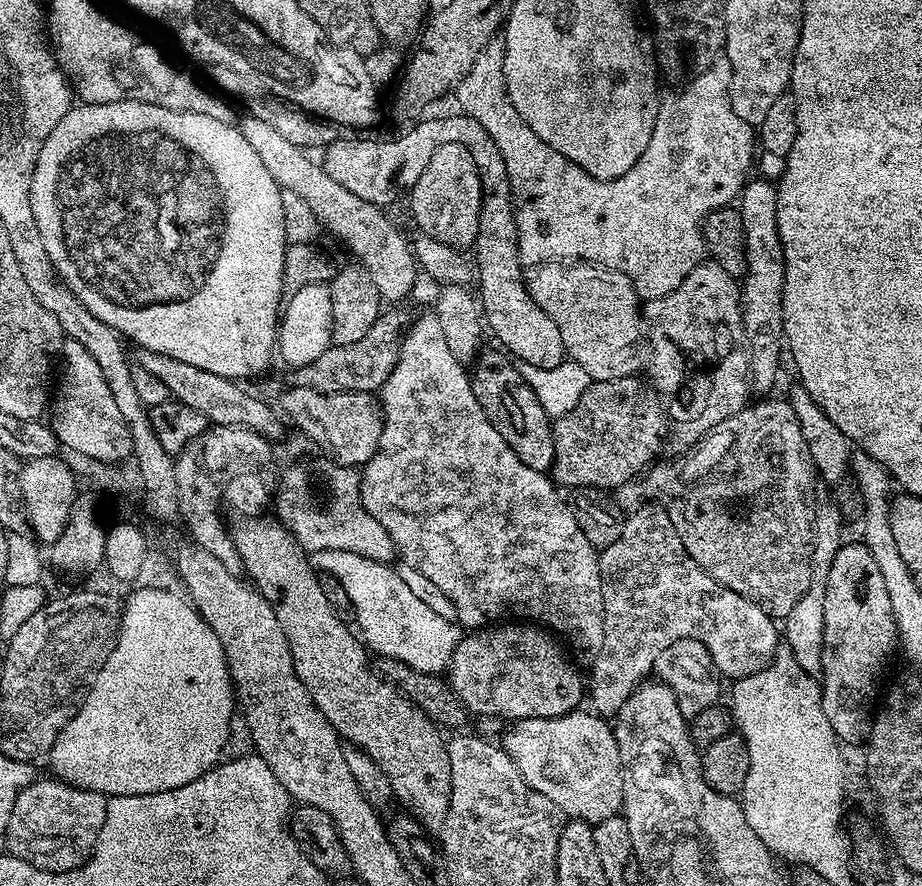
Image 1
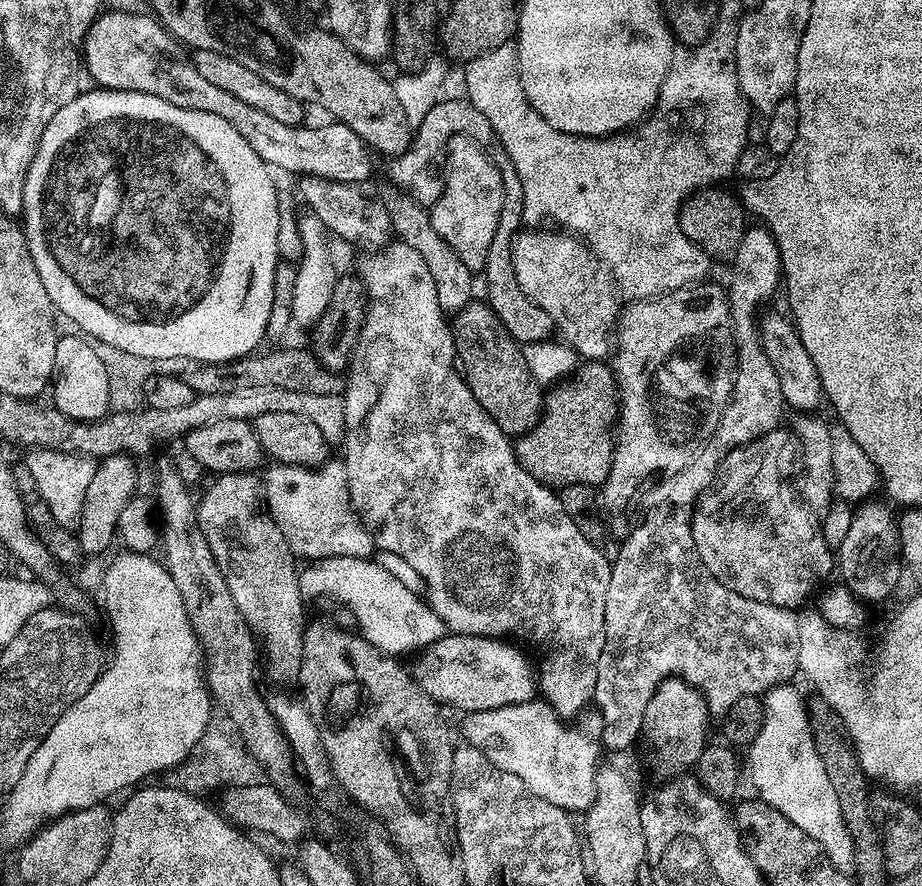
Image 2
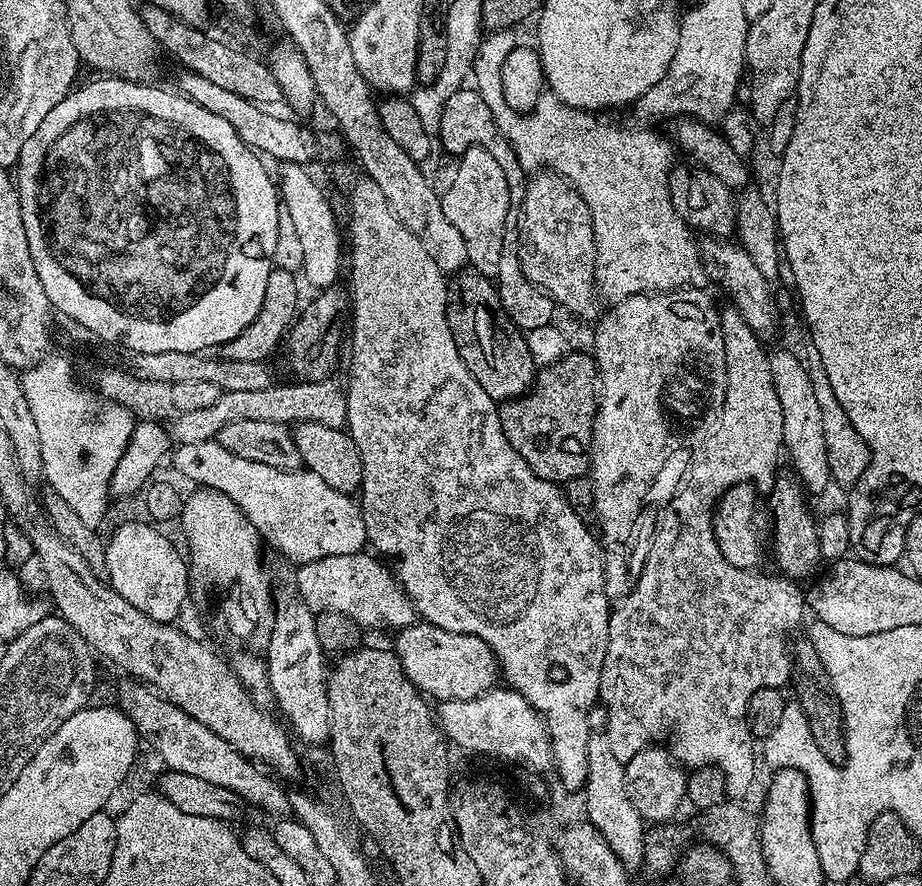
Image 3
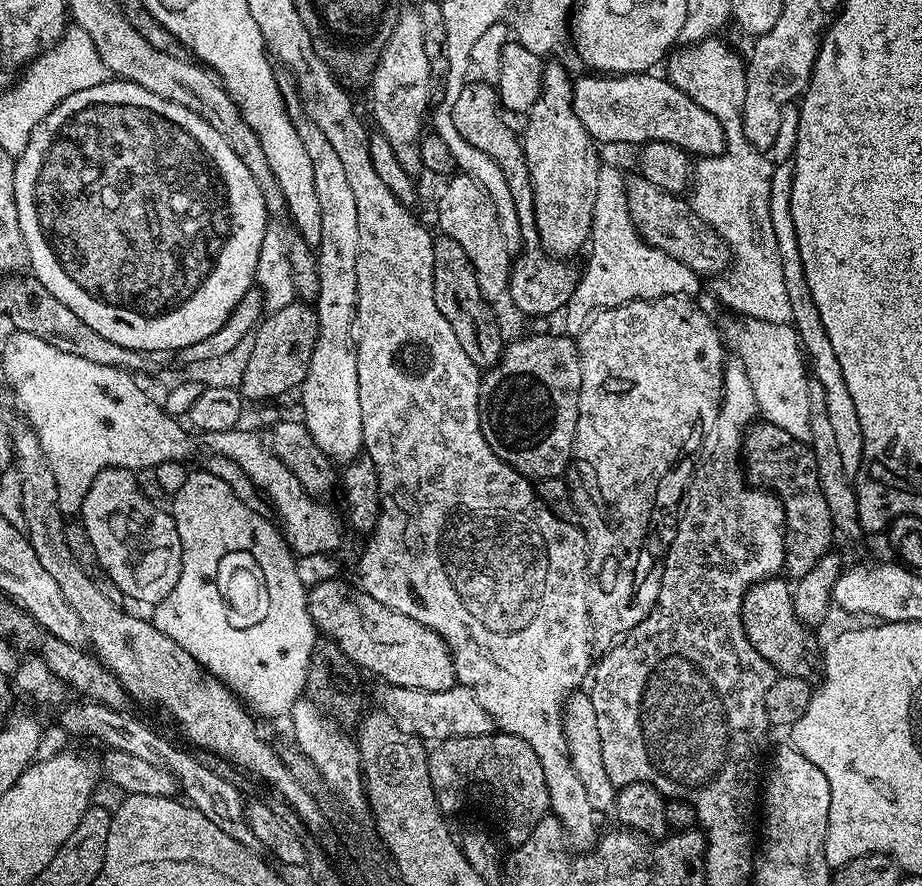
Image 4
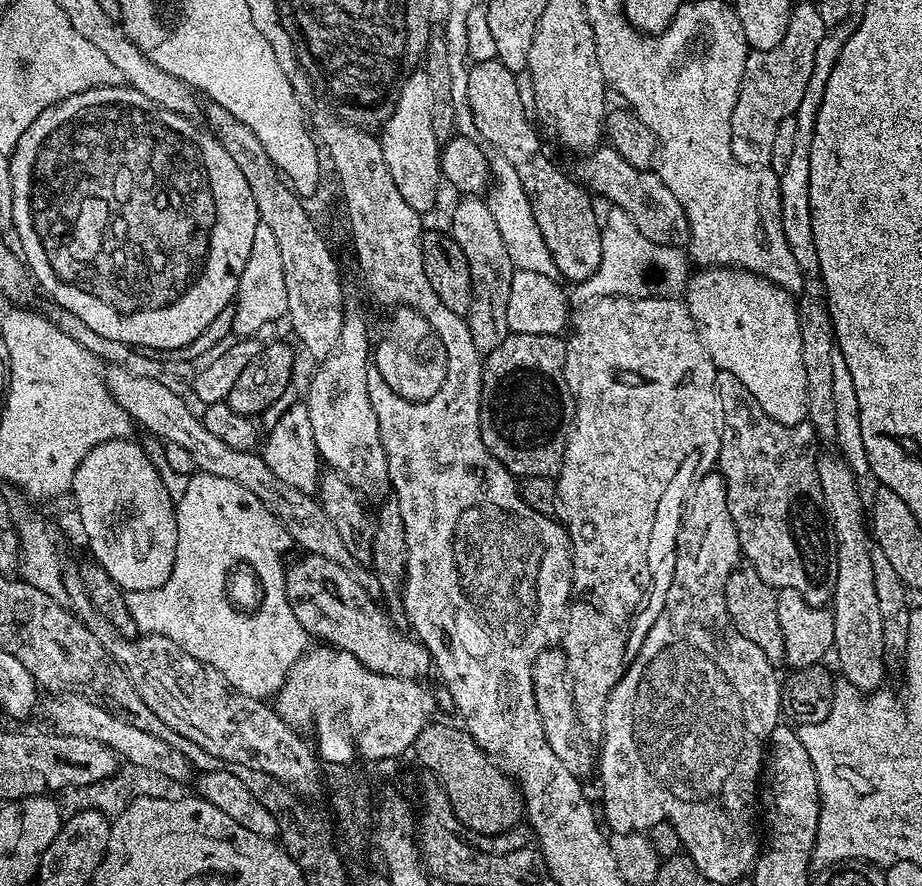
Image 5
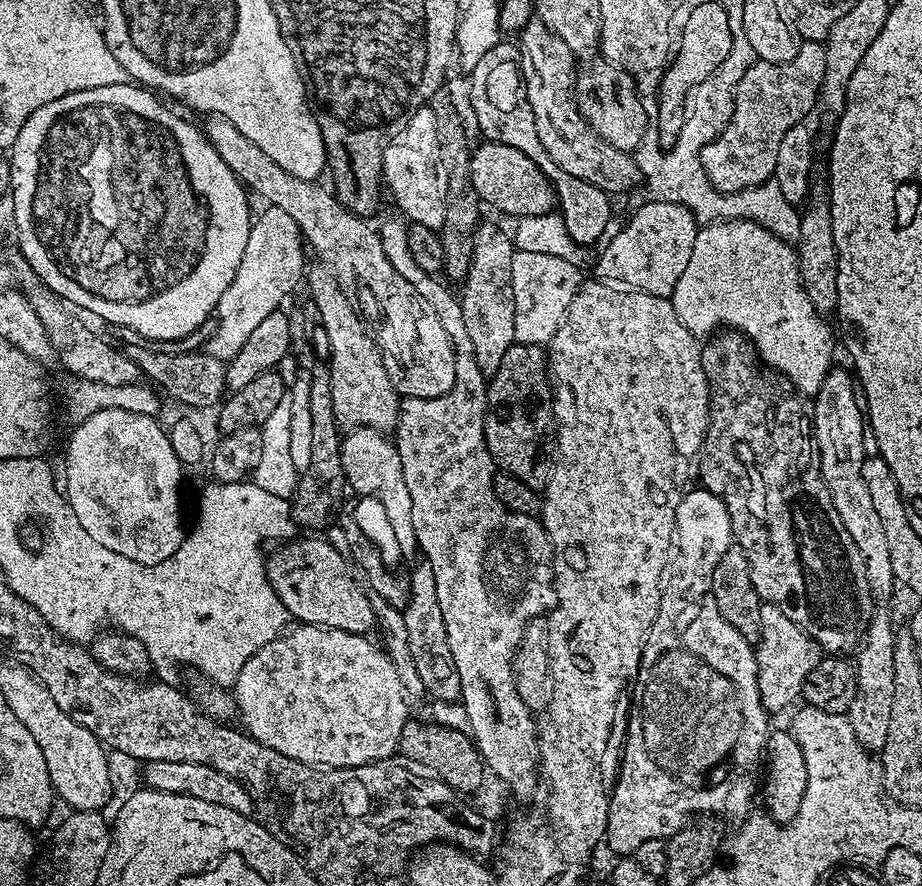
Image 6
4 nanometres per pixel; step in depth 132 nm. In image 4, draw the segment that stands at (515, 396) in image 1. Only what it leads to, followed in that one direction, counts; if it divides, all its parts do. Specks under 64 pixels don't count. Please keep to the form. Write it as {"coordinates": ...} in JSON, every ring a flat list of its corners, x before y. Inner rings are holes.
{"coordinates":[[440,234,433,239,434,250,434,302,438,302,438,310,442,310,442,318,450,322,454,334,458,337,458,346,466,350,470,362,480,369,493,368,504,352,506,337,496,329,496,320,492,317,489,301,482,298,482,290,478,290,478,278,474,274,474,266,470,258,466,258,466,250,454,242,454,238]]}

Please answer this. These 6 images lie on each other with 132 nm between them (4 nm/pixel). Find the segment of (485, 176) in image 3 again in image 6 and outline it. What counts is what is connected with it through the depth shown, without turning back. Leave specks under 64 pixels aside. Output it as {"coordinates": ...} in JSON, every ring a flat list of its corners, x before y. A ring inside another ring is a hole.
{"coordinates":[[481,223,476,229,470,270,462,281,458,299,462,306,462,319,470,333,470,343,478,358,478,370,490,378,502,366,506,350,516,343,514,334,514,293,511,290,511,258,514,251,513,237,504,233,496,224]]}

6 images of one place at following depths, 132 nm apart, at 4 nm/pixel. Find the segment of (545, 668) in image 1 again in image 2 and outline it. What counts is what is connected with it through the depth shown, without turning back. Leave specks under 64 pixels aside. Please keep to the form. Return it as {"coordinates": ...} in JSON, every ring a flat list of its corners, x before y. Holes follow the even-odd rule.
{"coordinates":[[445,634,415,657,414,675,422,690,426,690,426,694,430,694,437,704,449,704,460,714,521,704,537,695,538,676,534,664,512,644,515,643,494,636]]}

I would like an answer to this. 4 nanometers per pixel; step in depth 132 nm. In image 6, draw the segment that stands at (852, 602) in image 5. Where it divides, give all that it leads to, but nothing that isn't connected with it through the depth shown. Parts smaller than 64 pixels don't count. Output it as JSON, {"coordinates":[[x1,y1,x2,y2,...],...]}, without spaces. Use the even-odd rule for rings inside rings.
{"coordinates":[[833,367,815,394,812,431,816,437,816,455,820,458,820,473,826,482,826,490,830,490,830,502,834,502,834,510,838,510,842,526,846,526,846,534,854,538,854,546,858,546,858,554,862,554,871,595,875,599,877,596,880,600,888,600,892,596,892,584,894,585,890,546,886,546,882,521,874,511,870,489,862,478,862,462,866,455,866,412,858,399,858,388,854,383,853,373,845,368],[880,612,867,621,862,639,854,652,856,693,846,713,846,722,852,728,857,742,876,754,884,747,890,726,890,701,894,695,894,642,896,632,888,616]]}

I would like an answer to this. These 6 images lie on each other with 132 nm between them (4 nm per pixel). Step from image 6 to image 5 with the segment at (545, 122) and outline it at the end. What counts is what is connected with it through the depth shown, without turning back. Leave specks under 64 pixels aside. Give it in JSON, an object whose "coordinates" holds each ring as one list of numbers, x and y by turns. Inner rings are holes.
{"coordinates":[[597,146,583,157,580,164,579,183,591,190,597,197,605,196,608,204,621,208,633,219,634,226,650,239,662,246,680,248,688,243,688,219,682,202,662,182,655,171,630,166,622,154,610,146]]}

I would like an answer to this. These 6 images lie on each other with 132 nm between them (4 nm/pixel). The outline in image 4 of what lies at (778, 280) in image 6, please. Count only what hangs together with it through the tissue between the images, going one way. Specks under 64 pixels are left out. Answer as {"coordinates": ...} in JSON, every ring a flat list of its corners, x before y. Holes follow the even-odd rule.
{"coordinates":[[736,318,732,324,730,348,746,366,759,415,794,438,810,441,809,369,800,337,792,324,775,324,765,320]]}

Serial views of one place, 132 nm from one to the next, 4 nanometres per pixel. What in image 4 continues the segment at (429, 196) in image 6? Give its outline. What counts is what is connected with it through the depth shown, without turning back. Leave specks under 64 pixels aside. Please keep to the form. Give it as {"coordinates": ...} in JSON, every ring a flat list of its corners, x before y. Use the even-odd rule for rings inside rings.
{"coordinates":[[419,15,399,17,398,23,391,29,392,44,385,43,380,49,380,60,376,71,370,77,372,84,372,116,376,119,379,135,385,136,402,166,410,174,421,171,420,145,424,128,424,111,428,108,428,99,432,96,432,72,434,65,426,58,424,49,424,31]]}

